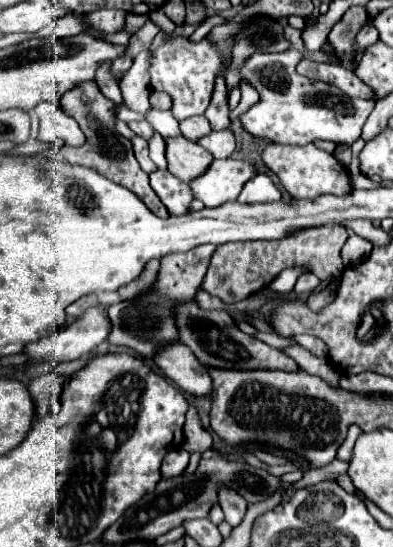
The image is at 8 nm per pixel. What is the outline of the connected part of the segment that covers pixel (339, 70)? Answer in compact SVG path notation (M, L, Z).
M305 58L299 62L299 72L309 78L319 78L323 82L329 82L329 84L341 88L347 96L375 100L375 90L369 88L363 80L359 80L353 70L347 70L339 64L317 64L317 62L311 62Z

